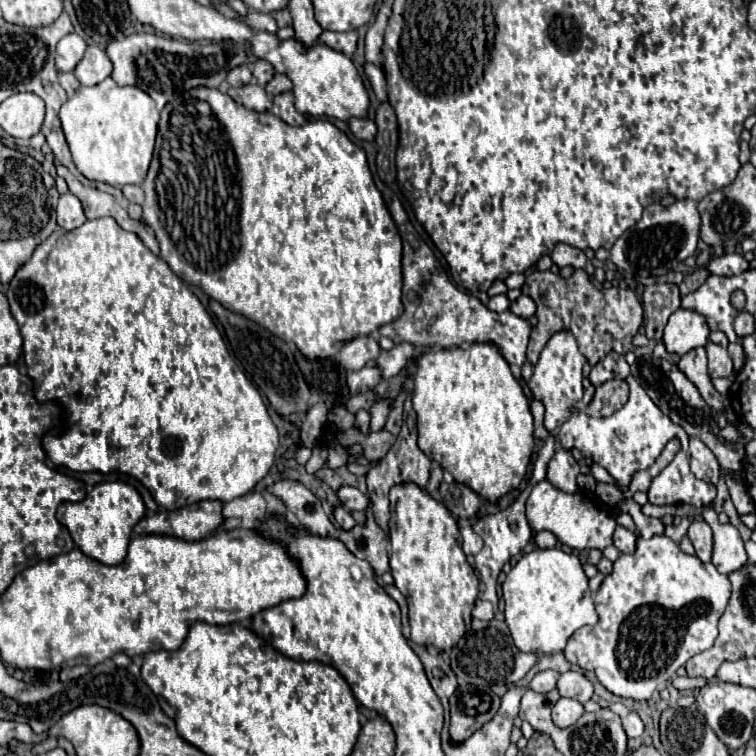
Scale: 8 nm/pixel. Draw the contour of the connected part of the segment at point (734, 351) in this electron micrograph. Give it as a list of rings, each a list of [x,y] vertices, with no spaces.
[[[728,344],[728,352],[730,352],[732,360],[734,360],[734,370],[738,372],[744,366],[744,350],[742,350],[740,344]]]

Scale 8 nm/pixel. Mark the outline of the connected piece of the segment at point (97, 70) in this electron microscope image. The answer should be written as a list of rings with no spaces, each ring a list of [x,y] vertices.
[[[88,46],[84,58],[74,68],[74,76],[82,86],[94,86],[112,74],[112,62],[98,46]]]

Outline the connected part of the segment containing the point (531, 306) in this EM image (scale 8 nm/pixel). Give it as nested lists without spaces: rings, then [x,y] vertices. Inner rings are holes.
[[[522,294],[516,302],[512,302],[510,310],[512,310],[516,316],[530,318],[530,316],[534,316],[534,312],[536,312],[536,304],[534,304],[534,300],[532,300],[530,296],[524,296],[524,294]]]

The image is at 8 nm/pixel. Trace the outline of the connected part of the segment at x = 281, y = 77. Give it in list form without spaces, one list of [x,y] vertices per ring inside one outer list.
[[[274,74],[274,78],[266,84],[266,92],[270,98],[278,96],[282,92],[288,92],[288,90],[292,90],[292,82],[286,74]]]

